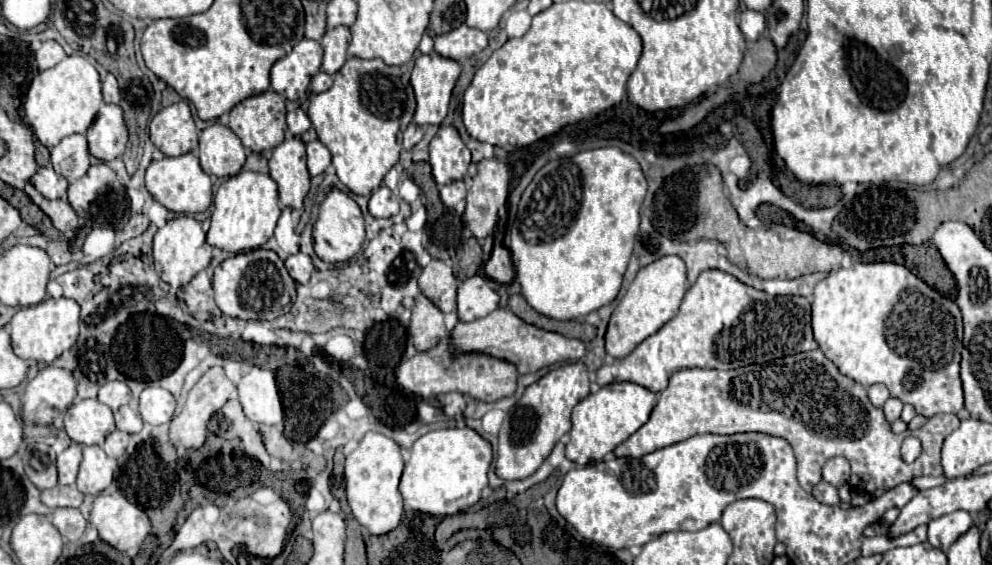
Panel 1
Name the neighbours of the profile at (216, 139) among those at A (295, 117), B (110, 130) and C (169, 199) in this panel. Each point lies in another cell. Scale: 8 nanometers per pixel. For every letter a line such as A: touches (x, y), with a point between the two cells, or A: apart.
A: apart
B: apart
C: touches (204, 170)

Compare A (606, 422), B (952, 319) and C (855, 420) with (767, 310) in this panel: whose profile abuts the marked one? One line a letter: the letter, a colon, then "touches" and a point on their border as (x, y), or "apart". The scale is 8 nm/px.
A: touches (630, 382)
B: touches (811, 326)
C: touches (734, 368)

